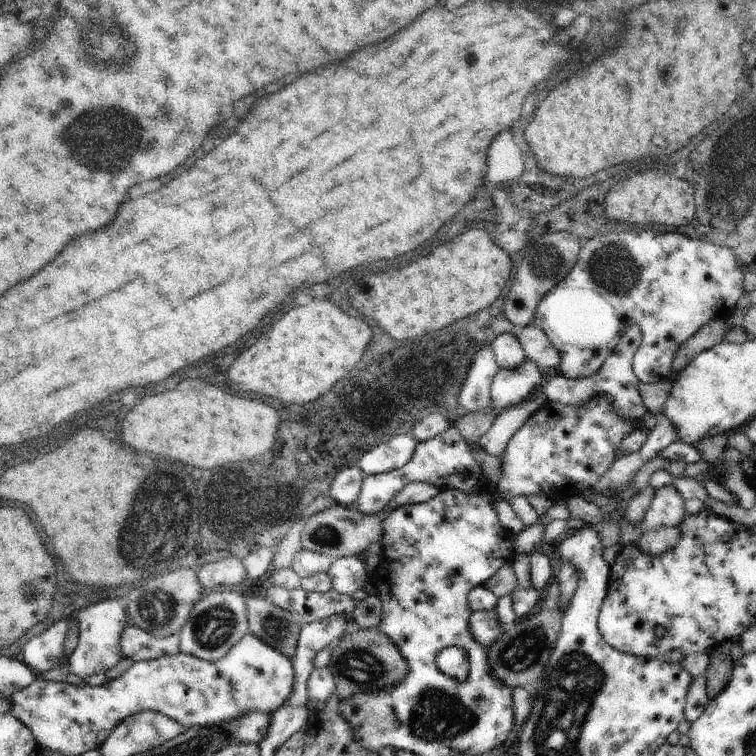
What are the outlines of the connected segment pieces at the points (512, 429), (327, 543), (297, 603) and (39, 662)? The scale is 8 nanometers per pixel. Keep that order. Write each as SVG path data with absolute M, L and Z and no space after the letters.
M537 394L533 400L523 402L521 406L513 406L513 408L509 408L505 412L499 412L497 418L493 420L491 428L477 442L477 446L483 452L487 452L489 456L501 458L503 452L507 450L507 444L509 444L511 436L527 422L527 418L531 418L535 414L535 410L543 402L547 402L547 398L543 394Z
M413 482L413 484L407 484L391 502L385 510L381 512L375 512L375 514L361 514L359 510L351 510L351 508L345 508L345 506L333 506L329 510L323 510L323 512L317 512L313 514L305 528L303 528L303 534L301 534L301 546L303 550L311 550L315 554L325 554L325 556L333 556L335 560L339 558L351 558L351 556L357 556L361 554L363 550L367 550L369 544L377 542L381 544L381 536L383 536L383 528L381 528L381 522L397 508L401 506L411 506L411 504L423 504L427 500L431 500L435 494L439 494L441 490L437 490L435 486L431 484L425 484L425 482Z
M271 586L267 588L265 600L273 602L275 606L295 612L295 616L301 620L303 626L311 622L319 622L331 616L345 616L347 622L353 622L353 608L355 600L351 596L337 594L337 590L329 590L325 594L319 592L305 592L301 586L297 590L285 590Z
M63 620L63 622L57 622L51 628L47 628L37 638L31 638L23 646L21 662L27 664L29 668L33 668L33 672L37 676L61 666L61 662L65 660L63 642L67 638L67 632L69 632L69 626L67 626L67 620Z

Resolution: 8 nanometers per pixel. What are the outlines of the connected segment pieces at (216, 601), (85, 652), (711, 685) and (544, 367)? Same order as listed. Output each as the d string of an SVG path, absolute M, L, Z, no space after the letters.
M213 590L205 598L193 604L189 620L181 628L181 642L179 650L191 656L197 656L207 662L219 662L223 660L229 650L247 634L247 610L245 610L245 594L235 594L229 590Z
M115 598L115 600L101 600L93 606L81 608L73 614L73 618L79 624L79 638L73 654L67 658L69 674L75 674L79 678L89 678L95 674L105 674L109 672L119 660L121 660L121 634L129 626L127 622L127 608L125 608L125 598Z
M721 646L713 648L709 652L709 664L705 668L705 688L707 688L707 698L715 698L719 694L719 690L725 688L725 684L731 678L731 670L733 670L733 660L729 650L723 650Z
M525 326L515 340L519 342L519 348L525 354L525 362L535 364L537 370L545 376L553 374L559 364L559 354L553 350L553 346L539 328Z

